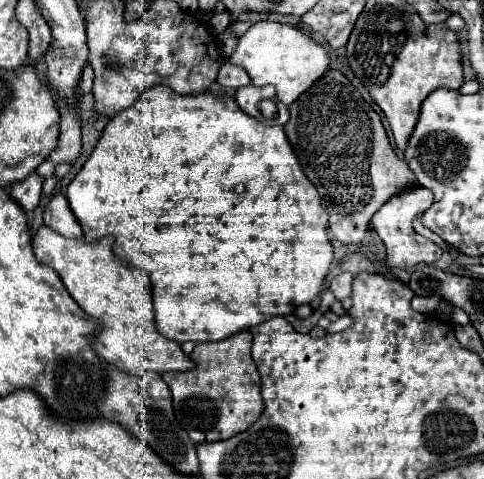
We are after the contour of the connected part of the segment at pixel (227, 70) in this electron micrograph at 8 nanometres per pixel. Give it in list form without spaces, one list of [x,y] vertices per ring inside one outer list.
[[[224,61],[222,69],[218,71],[218,83],[222,87],[244,87],[250,85],[250,77],[244,69],[238,69],[238,65],[230,65],[230,61]]]

